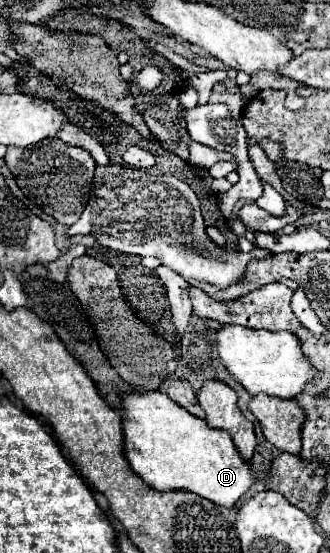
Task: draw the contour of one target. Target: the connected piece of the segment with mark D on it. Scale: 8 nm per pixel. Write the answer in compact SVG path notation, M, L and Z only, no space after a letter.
M160 391L126 393L122 397L122 421L126 459L130 467L154 489L188 489L220 507L234 507L236 501L260 481L252 461L242 459L232 437L224 429L212 429L204 419L190 415Z

